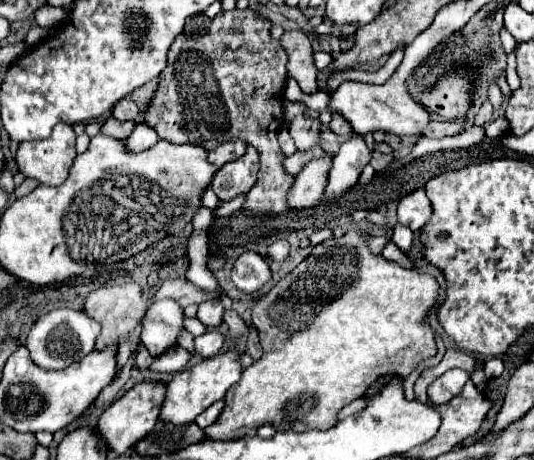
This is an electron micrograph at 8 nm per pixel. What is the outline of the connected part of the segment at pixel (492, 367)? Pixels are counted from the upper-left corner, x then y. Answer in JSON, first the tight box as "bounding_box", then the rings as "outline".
{"bounding_box":[484,358,504,378],"outline":[[[490,358],[490,360],[484,362],[486,378],[496,378],[496,376],[502,374],[502,370],[504,370],[504,362],[500,358]]]}

